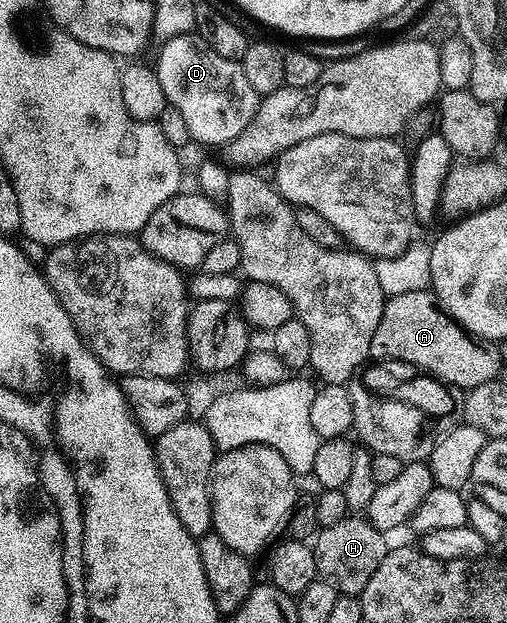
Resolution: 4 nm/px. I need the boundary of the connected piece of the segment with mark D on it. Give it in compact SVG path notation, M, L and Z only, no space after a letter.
M189 34L186 36L175 36L163 41L159 45L160 53L156 56L154 67L158 74L158 82L162 82L162 90L166 94L169 105L182 119L186 121L186 130L190 130L192 140L200 144L220 144L227 146L246 126L250 126L250 118L254 118L256 108L260 105L261 97L257 96L254 86L246 79L246 70L238 60L222 58L214 49L201 40L199 35Z

